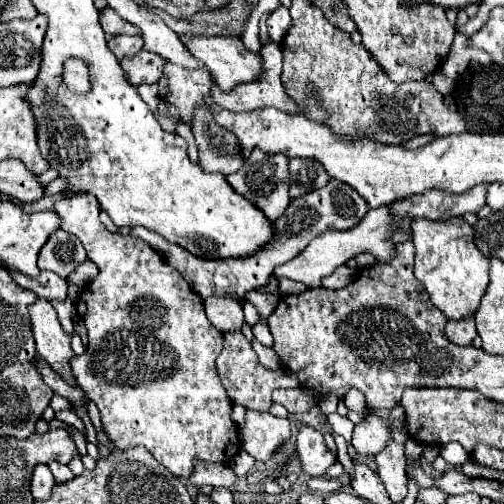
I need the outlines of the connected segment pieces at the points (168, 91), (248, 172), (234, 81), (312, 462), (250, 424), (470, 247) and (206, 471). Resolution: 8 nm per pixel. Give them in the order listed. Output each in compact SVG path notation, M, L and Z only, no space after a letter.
M170 62L164 66L164 74L158 82L160 96L180 110L180 118L186 124L190 124L192 108L202 104L202 98L210 92L210 86L212 80L206 70L186 70Z
M254 148L254 152L250 154L250 160L246 160L242 170L226 176L228 184L238 194L242 194L246 200L256 204L270 220L280 218L284 214L284 210L288 208L288 204L290 204L290 196L288 196L290 184L288 184L288 178L290 178L290 160L286 160L286 156L258 152L258 148Z
M182 34L180 40L186 44L186 48L206 64L210 70L214 82L224 90L230 92L238 84L250 84L250 80L258 80L262 76L262 56L256 52L250 52L244 48L240 38L224 38L224 36L192 36Z
M304 426L298 432L294 456L300 462L302 472L306 472L308 476L324 476L326 470L334 464L334 456L324 444L322 432L312 426Z
M246 410L246 426L242 430L242 448L260 462L266 462L276 448L288 440L290 422L268 412Z
M462 216L450 220L414 218L412 242L416 248L414 276L426 286L430 300L454 320L474 314L488 286L488 258L474 244L474 228Z
M196 462L194 466L196 466L194 474L190 476L190 482L194 486L200 488L204 484L210 484L212 488L228 488L234 492L238 476L230 470L230 466L226 466L226 464L202 464L202 462Z

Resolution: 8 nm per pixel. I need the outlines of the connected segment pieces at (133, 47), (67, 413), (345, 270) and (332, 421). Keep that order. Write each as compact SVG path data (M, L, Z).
M114 36L108 40L108 48L118 60L130 58L142 50L142 36Z
M60 410L60 412L56 412L56 420L62 420L62 422L66 422L66 424L72 424L72 426L76 426L78 430L84 432L82 420L80 420L72 410Z
M338 266L330 276L326 276L326 278L322 280L322 286L334 288L334 290L336 290L336 288L342 288L342 286L350 284L350 280L354 280L356 272L358 272L358 268L352 268L352 266Z
M334 412L334 414L330 414L330 416L328 416L328 424L330 424L330 428L332 428L336 434L344 436L344 438L350 442L354 424L352 424L352 422L350 422L346 416L340 416L338 412Z

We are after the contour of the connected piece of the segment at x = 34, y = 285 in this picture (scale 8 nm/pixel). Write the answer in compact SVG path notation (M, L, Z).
M6 268L6 270L10 270L14 280L22 288L36 292L38 298L46 298L46 300L66 300L68 298L68 280L62 280L54 272L42 270L34 280L30 280L30 276L20 276L20 272L14 272L12 268Z

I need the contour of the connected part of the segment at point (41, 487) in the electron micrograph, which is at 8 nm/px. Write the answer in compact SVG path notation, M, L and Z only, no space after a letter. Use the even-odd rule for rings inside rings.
M38 464L32 474L32 496L34 500L46 500L52 494L54 476L50 476L50 468L46 464Z

